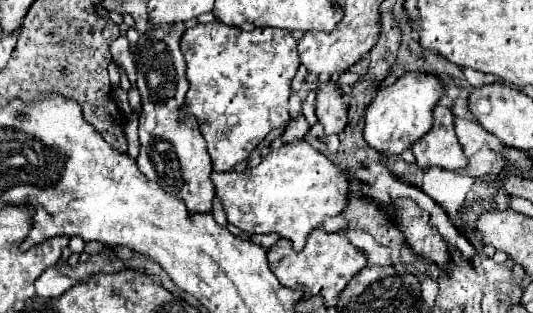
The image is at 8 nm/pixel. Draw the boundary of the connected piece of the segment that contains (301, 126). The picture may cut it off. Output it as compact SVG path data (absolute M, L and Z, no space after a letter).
M298 116L298 118L292 118L282 134L282 140L284 142L294 142L294 140L302 140L304 134L310 130L310 124L306 122L304 116Z

